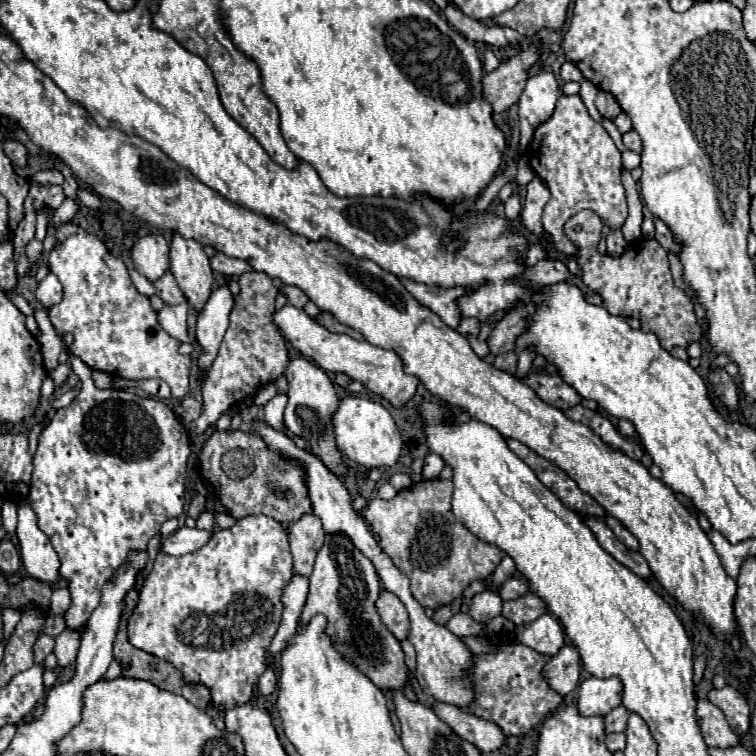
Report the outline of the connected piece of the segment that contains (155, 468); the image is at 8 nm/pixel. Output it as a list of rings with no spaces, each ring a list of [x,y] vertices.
[[[70,356],[70,364],[82,382],[80,394],[70,406],[60,408],[42,430],[32,460],[34,472],[28,498],[38,516],[38,528],[50,538],[60,558],[60,576],[66,580],[72,596],[72,606],[64,616],[66,626],[78,630],[96,610],[96,604],[100,604],[100,584],[104,584],[120,564],[128,562],[130,552],[146,550],[148,540],[160,534],[160,526],[168,518],[182,514],[190,444],[186,428],[164,402],[142,398],[130,390],[100,390],[94,386],[92,372],[82,360]]]

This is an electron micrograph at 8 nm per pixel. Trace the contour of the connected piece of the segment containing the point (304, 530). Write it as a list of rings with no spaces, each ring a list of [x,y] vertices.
[[[304,514],[298,522],[290,524],[288,538],[294,556],[294,572],[310,576],[316,552],[320,552],[320,544],[324,544],[324,528],[320,518],[314,514]]]

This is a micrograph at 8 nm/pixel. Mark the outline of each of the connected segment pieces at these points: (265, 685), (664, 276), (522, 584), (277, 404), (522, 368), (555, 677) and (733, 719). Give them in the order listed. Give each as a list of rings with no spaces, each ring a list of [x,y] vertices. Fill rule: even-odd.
[[[268,668],[268,670],[260,676],[260,680],[258,680],[258,690],[260,690],[262,694],[272,694],[272,692],[276,692],[276,688],[278,688],[276,674],[272,672],[272,668]]]
[[[580,212],[572,216],[564,230],[570,240],[578,246],[578,264],[582,268],[584,284],[602,296],[602,306],[622,318],[638,318],[644,332],[652,332],[658,336],[660,346],[664,350],[672,350],[674,346],[688,348],[688,344],[698,342],[702,338],[702,328],[694,316],[692,300],[674,286],[668,252],[652,238],[642,238],[632,242],[622,256],[598,254],[597,246],[602,238],[603,223],[596,212]],[[580,228],[580,230],[574,230]]]
[[[510,578],[502,586],[498,586],[498,590],[496,590],[496,594],[502,598],[502,602],[520,598],[526,592],[528,592],[528,584],[526,584],[526,580],[520,580],[520,578]]]
[[[276,394],[272,400],[268,400],[266,404],[264,404],[264,420],[272,426],[272,428],[276,428],[276,430],[280,430],[282,432],[282,412],[284,412],[284,408],[286,408],[286,396],[284,394]]]
[[[524,348],[524,350],[518,352],[518,372],[516,372],[516,378],[522,378],[522,376],[526,376],[530,372],[534,356],[536,356],[534,348]]]
[[[564,646],[552,660],[544,666],[542,676],[546,678],[548,686],[558,692],[560,696],[570,694],[578,684],[578,670],[580,670],[580,656],[574,646]]]
[[[726,684],[724,688],[712,688],[708,692],[708,700],[726,714],[726,720],[736,734],[744,736],[748,732],[750,708],[746,698],[734,686]]]

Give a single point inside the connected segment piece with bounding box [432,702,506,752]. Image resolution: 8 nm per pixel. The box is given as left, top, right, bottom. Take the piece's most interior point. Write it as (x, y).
(487, 736)

